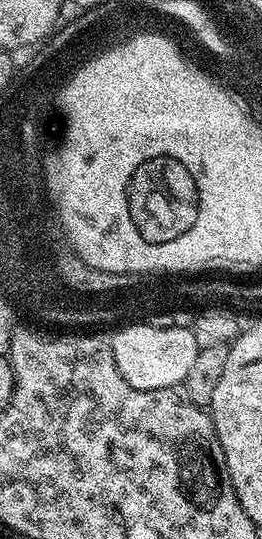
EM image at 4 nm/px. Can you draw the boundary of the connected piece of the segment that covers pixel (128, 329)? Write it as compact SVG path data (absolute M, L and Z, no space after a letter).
M124 324L119 339L111 343L113 360L133 388L142 390L170 390L189 376L189 367L199 355L195 331L185 327L155 327L146 324Z

